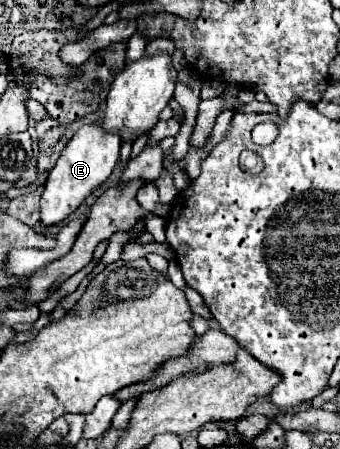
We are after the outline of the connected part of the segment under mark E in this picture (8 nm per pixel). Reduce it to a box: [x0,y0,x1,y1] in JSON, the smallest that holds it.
[40,125,120,227]

